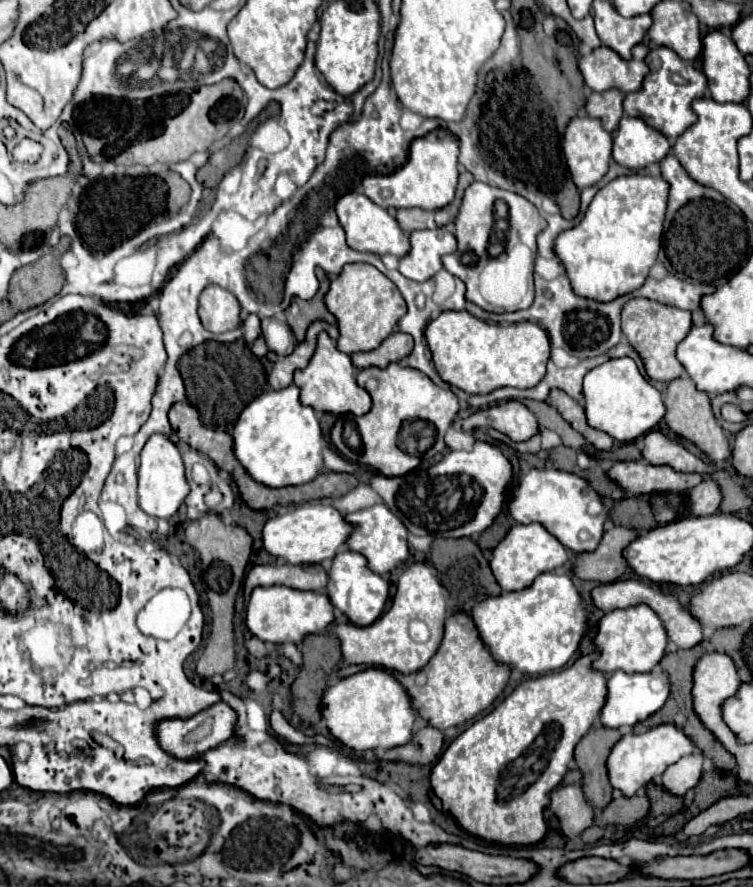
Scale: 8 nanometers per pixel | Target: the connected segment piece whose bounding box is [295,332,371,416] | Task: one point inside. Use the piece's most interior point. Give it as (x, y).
(328, 384)

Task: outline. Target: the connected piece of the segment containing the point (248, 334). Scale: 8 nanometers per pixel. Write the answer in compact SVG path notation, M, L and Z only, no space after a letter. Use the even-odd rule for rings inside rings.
M249 314L243 322L245 326L245 342L251 344L259 334L261 334L261 324L259 324L259 316L257 314Z

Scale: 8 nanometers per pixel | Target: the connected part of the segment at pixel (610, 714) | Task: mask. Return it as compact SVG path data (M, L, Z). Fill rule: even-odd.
M653 668L651 672L645 674L627 674L619 670L607 678L607 698L601 708L599 720L605 728L633 726L655 714L665 704L667 696L669 696L669 678L661 668Z

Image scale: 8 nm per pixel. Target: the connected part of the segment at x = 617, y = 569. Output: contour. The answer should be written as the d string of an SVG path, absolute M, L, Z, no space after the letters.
M613 526L605 530L597 550L575 556L573 574L579 580L615 582L627 568L627 562L623 558L623 548L633 538L635 538L635 532L623 526Z

